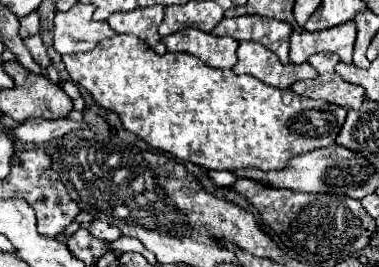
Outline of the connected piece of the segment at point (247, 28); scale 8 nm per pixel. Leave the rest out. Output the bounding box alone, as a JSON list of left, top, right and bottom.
[213,16,293,62]

